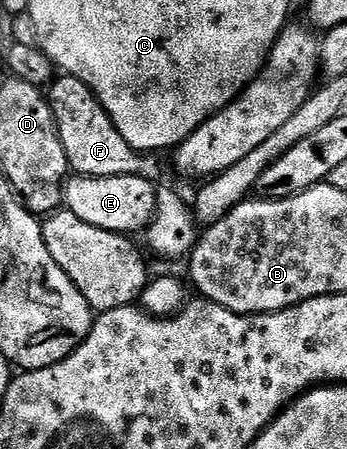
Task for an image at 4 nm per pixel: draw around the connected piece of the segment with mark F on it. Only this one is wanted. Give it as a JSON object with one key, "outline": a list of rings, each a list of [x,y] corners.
{"outline":[[[68,74],[56,77],[48,87],[47,99],[57,120],[57,132],[63,142],[70,169],[80,176],[117,177],[139,176],[158,183],[163,174],[163,164],[158,153],[140,153],[126,142],[111,122],[97,96],[84,82]]]}

